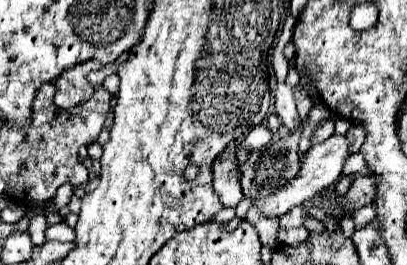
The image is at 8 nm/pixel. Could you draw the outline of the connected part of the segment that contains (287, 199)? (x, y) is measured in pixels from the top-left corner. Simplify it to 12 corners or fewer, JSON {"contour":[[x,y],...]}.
{"contour":[[345,137],[313,145],[295,179],[265,199],[265,217],[281,217],[331,187],[349,157]]}

